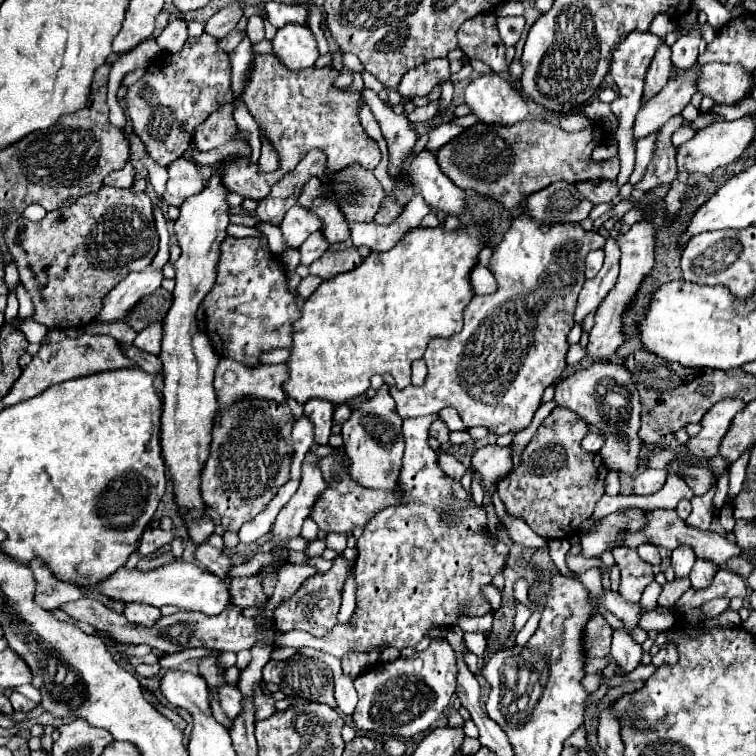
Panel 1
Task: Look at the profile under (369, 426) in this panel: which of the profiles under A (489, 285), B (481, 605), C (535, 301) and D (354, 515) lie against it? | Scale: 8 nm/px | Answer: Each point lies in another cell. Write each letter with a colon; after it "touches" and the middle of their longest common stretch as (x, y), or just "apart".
A: apart
B: touches (402, 455)
C: touches (395, 403)
D: touches (363, 486)

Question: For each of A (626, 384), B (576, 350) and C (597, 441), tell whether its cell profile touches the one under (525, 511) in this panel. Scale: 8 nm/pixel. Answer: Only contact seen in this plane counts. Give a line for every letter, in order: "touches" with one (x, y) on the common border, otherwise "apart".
A: touches (575, 413)
B: apart
C: touches (585, 448)

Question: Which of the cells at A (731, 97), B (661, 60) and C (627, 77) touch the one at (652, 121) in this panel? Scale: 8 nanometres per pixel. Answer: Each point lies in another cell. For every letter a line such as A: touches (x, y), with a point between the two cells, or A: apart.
A: touches (698, 77)
B: touches (657, 94)
C: touches (634, 123)

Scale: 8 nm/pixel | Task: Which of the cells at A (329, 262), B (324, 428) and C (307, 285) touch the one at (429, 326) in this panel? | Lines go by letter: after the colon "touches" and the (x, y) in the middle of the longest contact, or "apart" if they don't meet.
A: touches (345, 272)
B: touches (320, 398)
C: touches (316, 289)

